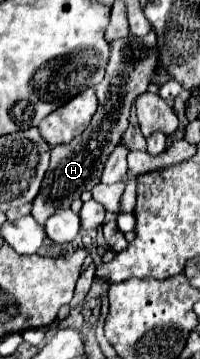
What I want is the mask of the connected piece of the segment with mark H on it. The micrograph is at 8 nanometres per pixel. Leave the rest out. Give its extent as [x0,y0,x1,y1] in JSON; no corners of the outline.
[30,31,158,225]

